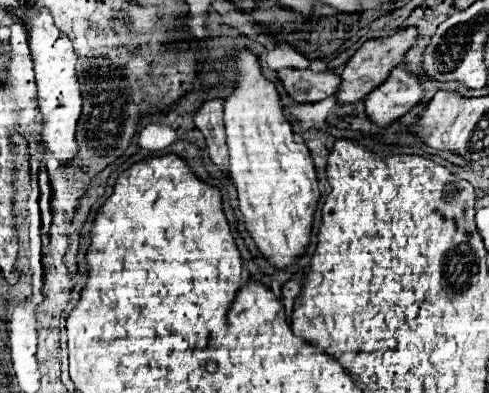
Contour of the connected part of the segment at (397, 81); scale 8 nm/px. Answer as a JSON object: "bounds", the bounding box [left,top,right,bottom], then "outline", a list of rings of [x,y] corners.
{"bounds":[365,64,423,126],"outline":[[[405,64],[397,66],[389,78],[365,98],[367,116],[379,126],[387,126],[407,114],[421,100],[423,92],[419,76],[407,70]]]}

